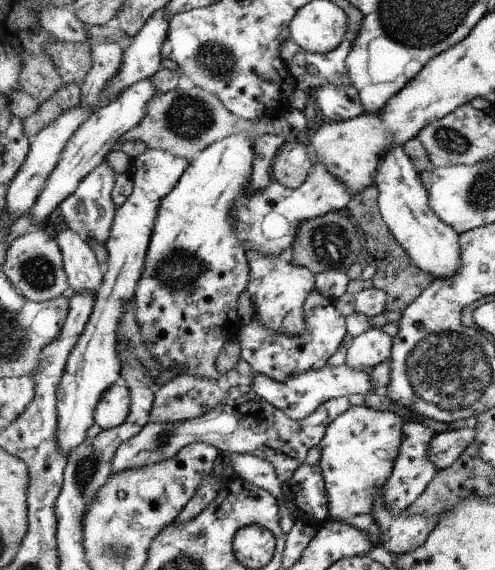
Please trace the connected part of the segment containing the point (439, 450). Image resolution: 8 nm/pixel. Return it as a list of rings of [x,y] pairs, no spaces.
[[[472,426],[461,430],[454,429],[452,432],[436,433],[428,444],[426,458],[434,464],[436,472],[449,469],[465,452],[466,446],[474,441],[474,436],[476,430]]]

